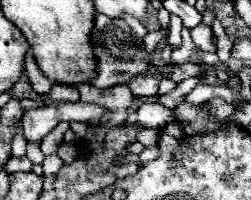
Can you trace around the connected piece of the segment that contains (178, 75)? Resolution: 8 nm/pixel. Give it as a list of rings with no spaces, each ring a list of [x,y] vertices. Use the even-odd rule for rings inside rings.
[[[179,64],[179,66],[173,66],[173,72],[169,74],[169,78],[173,82],[181,82],[185,78],[191,78],[191,76],[203,76],[201,68],[197,64]]]

